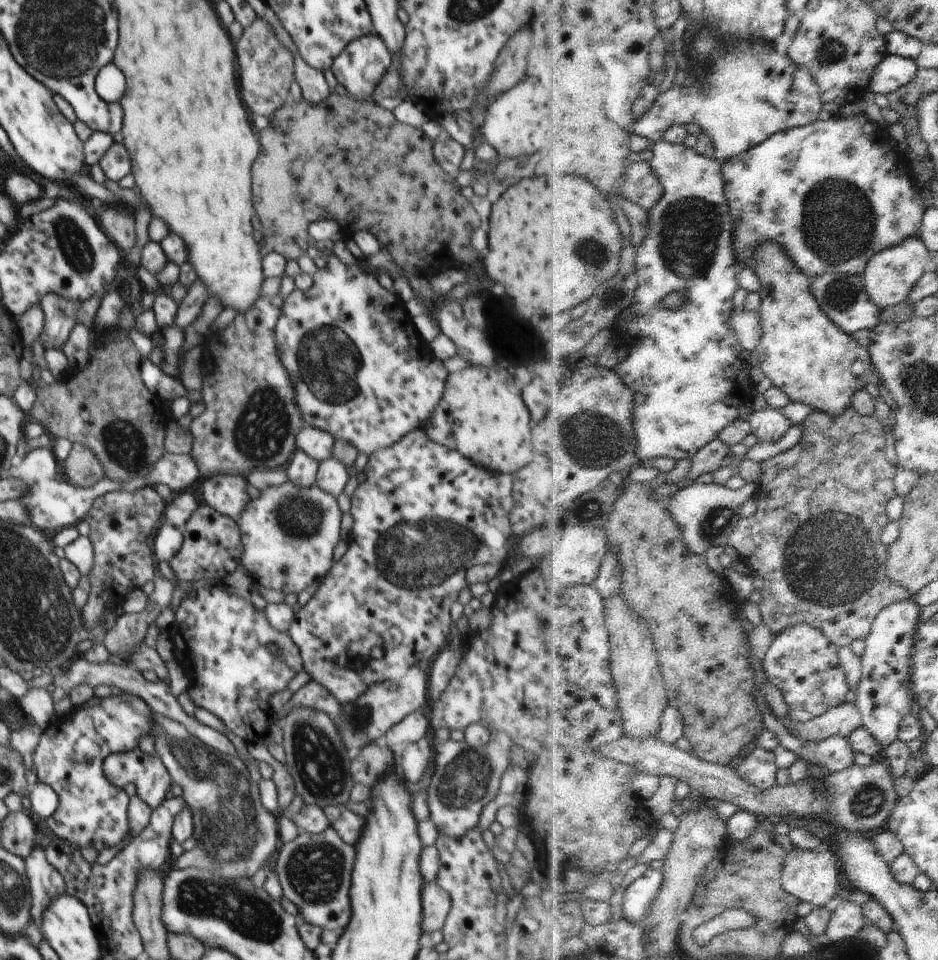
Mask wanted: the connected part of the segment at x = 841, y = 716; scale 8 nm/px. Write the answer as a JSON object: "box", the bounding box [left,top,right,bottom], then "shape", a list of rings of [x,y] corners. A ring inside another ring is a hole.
{"box":[789,702,863,741],"shape":[[[845,702],[825,715],[803,723],[789,721],[789,731],[801,741],[820,741],[830,736],[845,736],[847,739],[858,728],[863,726],[863,714],[853,702]]]}

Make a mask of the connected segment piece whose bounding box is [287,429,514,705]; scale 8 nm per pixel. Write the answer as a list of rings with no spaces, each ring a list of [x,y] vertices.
[[[423,429],[413,430],[392,446],[372,453],[360,482],[351,496],[350,512],[354,522],[346,541],[348,545],[346,553],[330,567],[319,590],[316,594],[314,592],[307,604],[295,614],[295,619],[287,631],[300,651],[303,670],[311,676],[311,680],[321,684],[341,705],[346,705],[347,702],[354,702],[363,695],[368,687],[384,681],[400,680],[413,666],[419,666],[428,673],[432,656],[447,648],[454,633],[454,622],[450,619],[450,606],[459,600],[459,592],[470,585],[467,582],[467,570],[476,565],[500,566],[504,558],[508,556],[510,539],[513,538],[509,519],[514,504],[513,482],[513,475],[510,473],[490,472],[488,468],[476,465],[459,452],[430,440]]]

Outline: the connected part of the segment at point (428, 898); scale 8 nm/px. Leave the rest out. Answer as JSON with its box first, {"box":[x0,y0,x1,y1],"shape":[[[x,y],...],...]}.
{"box":[422,883,450,934],"shape":[[[436,883],[426,884],[422,890],[422,930],[429,934],[442,930],[450,909],[449,894]]]}

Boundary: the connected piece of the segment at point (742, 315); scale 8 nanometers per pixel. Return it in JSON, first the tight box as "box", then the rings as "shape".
{"box":[729,305,765,353],"shape":[[[745,305],[744,308],[734,307],[729,323],[738,334],[740,344],[755,353],[765,337],[762,311],[750,310]]]}

